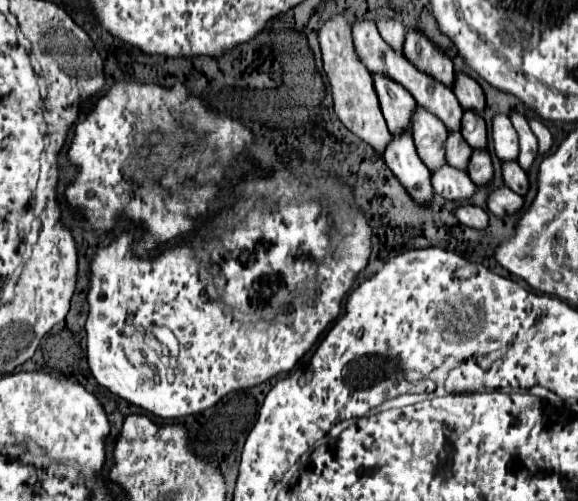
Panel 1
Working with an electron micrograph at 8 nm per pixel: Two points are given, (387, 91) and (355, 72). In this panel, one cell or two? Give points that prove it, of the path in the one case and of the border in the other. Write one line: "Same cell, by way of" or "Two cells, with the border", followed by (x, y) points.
Two cells, with the border (373, 75), (374, 86), (382, 109), (382, 114), (383, 117), (386, 119), (388, 130), (393, 134), (393, 136)

